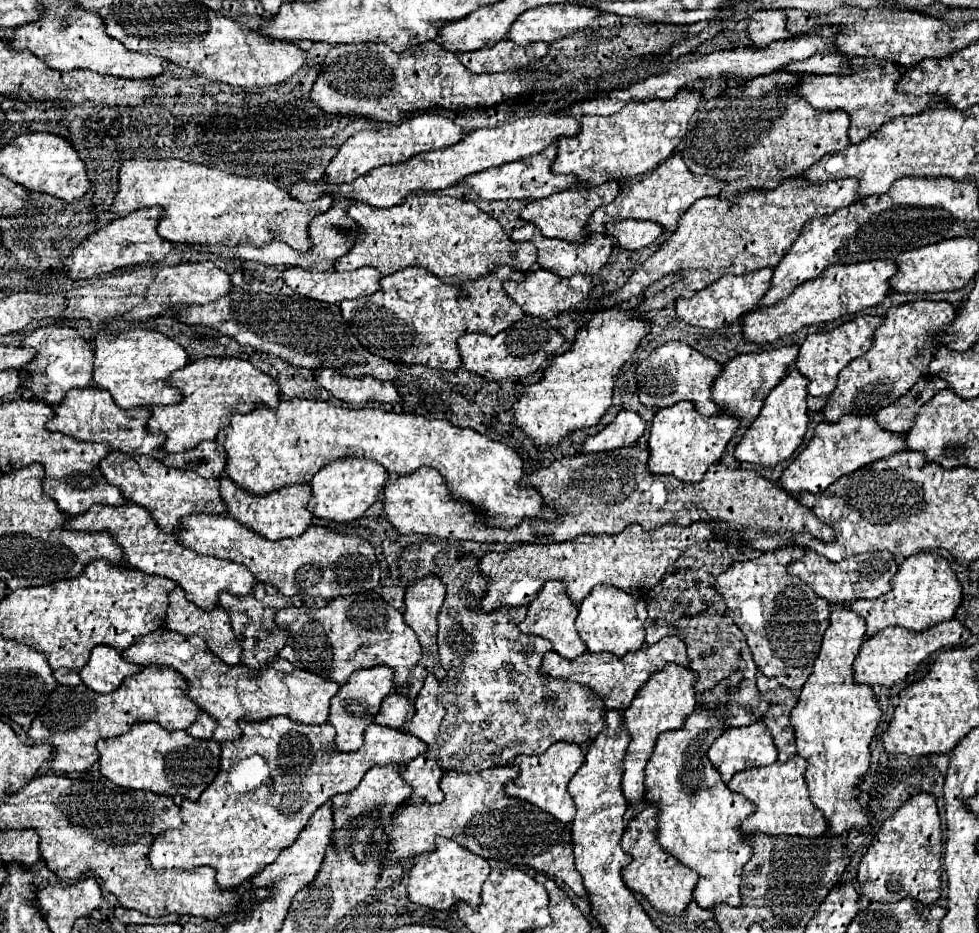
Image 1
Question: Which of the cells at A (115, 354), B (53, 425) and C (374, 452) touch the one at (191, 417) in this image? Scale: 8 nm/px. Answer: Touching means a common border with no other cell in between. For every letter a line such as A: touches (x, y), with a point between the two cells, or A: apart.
A: touches (173, 387)
B: touches (154, 432)
C: touches (248, 413)

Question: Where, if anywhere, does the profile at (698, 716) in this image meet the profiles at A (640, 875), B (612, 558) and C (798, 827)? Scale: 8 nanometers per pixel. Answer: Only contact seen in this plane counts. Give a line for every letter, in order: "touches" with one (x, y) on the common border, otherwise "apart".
A: touches (670, 853)
B: apart
C: touches (748, 800)

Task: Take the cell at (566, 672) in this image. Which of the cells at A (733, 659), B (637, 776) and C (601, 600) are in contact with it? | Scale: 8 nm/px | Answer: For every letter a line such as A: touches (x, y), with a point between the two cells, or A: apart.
A: touches (685, 647)
B: touches (649, 678)
C: touches (613, 653)

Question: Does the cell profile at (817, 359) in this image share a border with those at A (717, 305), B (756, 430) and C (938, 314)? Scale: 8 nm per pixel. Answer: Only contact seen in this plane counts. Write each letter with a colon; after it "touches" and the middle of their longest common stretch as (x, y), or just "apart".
A: apart
B: touches (804, 376)
C: touches (858, 357)

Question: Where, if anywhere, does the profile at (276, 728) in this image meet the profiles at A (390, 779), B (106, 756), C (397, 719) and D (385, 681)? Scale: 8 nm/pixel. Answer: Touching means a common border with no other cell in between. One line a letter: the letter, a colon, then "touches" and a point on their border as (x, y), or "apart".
A: touches (363, 776)
B: touches (211, 782)
C: touches (387, 726)
D: touches (336, 743)

